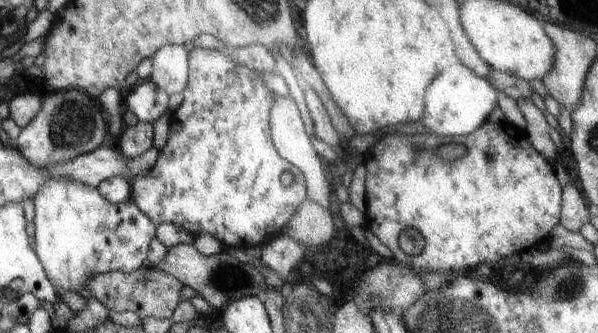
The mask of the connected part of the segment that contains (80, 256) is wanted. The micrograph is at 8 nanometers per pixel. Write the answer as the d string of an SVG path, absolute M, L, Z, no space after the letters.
M58 178L58 180L46 180L34 194L32 203L34 252L50 284L56 288L57 295L60 292L78 292L92 276L96 276L96 273L112 271L128 273L146 266L148 244L155 237L156 227L138 210L136 203L131 199L110 204L92 186L84 186L68 178Z

